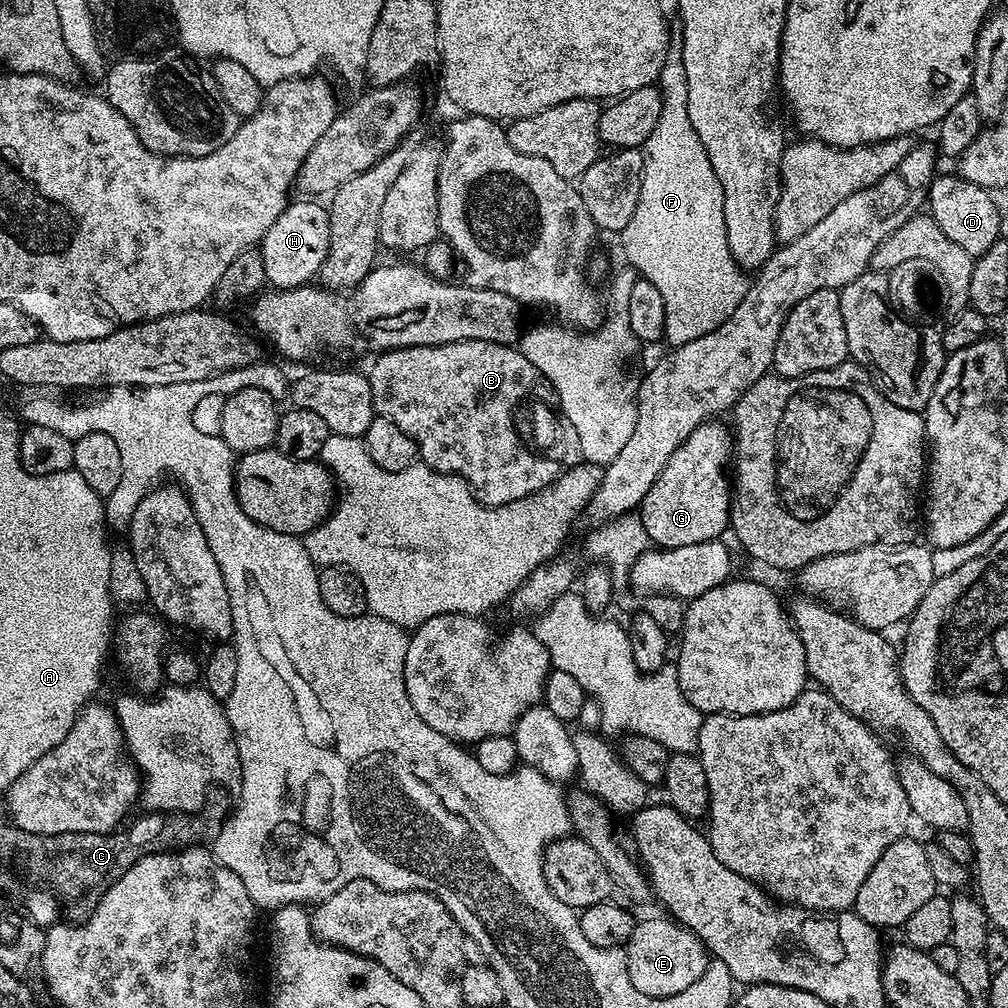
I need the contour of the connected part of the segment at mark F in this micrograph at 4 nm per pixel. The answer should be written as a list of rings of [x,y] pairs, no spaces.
[[[679,42],[669,47],[658,87],[664,99],[662,114],[658,114],[658,126],[654,126],[654,130],[650,130],[644,139],[642,190],[634,206],[634,215],[626,230],[619,233],[618,240],[624,247],[623,259],[632,264],[643,279],[658,286],[658,294],[662,294],[662,303],[666,305],[664,340],[675,346],[694,342],[694,338],[702,338],[702,334],[710,334],[710,330],[722,326],[722,322],[734,314],[738,299],[738,269],[726,242],[722,182],[718,182],[718,174],[714,174],[714,166],[710,166],[710,158],[698,134],[694,134],[694,126],[690,126],[690,110],[686,110],[686,66],[682,62],[682,46]]]

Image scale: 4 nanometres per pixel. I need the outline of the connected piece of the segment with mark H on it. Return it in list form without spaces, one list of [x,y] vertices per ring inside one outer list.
[[[297,198],[278,214],[274,226],[266,230],[258,245],[265,267],[266,281],[273,289],[302,288],[317,279],[322,262],[330,250],[330,218],[328,209],[312,198]]]

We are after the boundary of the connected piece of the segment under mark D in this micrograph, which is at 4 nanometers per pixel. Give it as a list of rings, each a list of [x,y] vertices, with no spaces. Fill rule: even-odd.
[[[959,174],[952,176],[937,175],[926,189],[926,212],[932,217],[932,221],[954,242],[962,246],[966,254],[974,258],[986,254],[990,246],[994,246],[996,240],[1001,239],[1000,232],[1000,208],[991,191],[978,186],[969,180],[963,180]]]

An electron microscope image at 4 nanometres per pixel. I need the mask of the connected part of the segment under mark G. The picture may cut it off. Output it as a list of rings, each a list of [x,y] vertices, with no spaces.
[[[709,422],[698,426],[674,454],[670,454],[670,462],[662,466],[662,474],[650,486],[646,498],[640,503],[638,515],[646,530],[649,541],[657,549],[677,548],[678,546],[694,546],[694,542],[719,540],[730,528],[730,513],[732,510],[732,492],[730,491],[730,476],[724,473],[724,467],[730,464],[730,449],[734,444],[734,436],[724,424]]]

